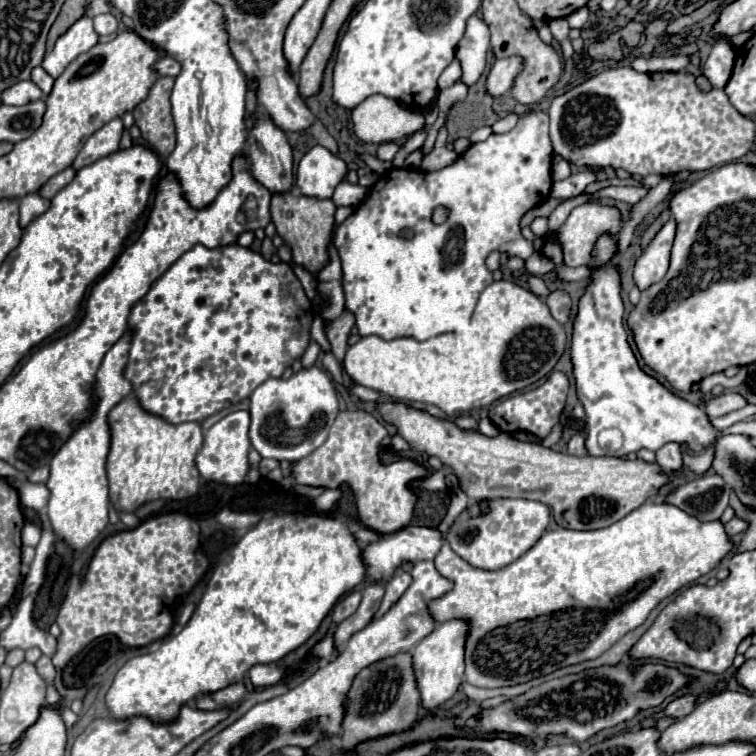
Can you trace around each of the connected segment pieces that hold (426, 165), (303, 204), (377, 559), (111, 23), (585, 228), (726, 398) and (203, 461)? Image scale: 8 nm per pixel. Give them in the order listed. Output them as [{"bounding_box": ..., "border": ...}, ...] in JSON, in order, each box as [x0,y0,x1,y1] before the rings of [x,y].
[{"bounding_box":[421,125,458,170],"border":[[[443,125],[438,132],[434,149],[424,157],[421,163],[421,170],[440,170],[454,162],[458,154],[447,147],[447,126]]]},{"bounding_box":[270,192,336,274],"border":[[[292,192],[272,194],[272,202],[270,202],[272,222],[274,222],[280,238],[292,248],[294,262],[308,268],[312,274],[316,274],[328,262],[326,244],[330,240],[330,232],[332,232],[332,224],[334,224],[334,212],[336,212],[336,206],[332,200],[294,196]]]},{"bounding_box":[362,526,444,582],"border":[[[406,526],[394,534],[382,536],[378,542],[370,544],[364,548],[362,558],[364,564],[368,566],[368,576],[374,580],[388,582],[394,572],[400,568],[402,562],[418,562],[418,560],[434,560],[434,556],[440,552],[444,544],[444,534],[438,528],[428,528],[428,526]]]},{"bounding_box":[94,14,118,34],"border":[[[112,14],[94,16],[94,30],[98,34],[114,34],[118,30],[118,20]]]},{"bounding_box":[522,202,620,266],"border":[[[586,202],[578,208],[574,208],[568,216],[568,220],[554,232],[546,232],[544,236],[534,236],[534,232],[530,228],[524,228],[522,230],[522,236],[526,240],[530,240],[534,244],[534,250],[536,252],[542,252],[544,244],[546,242],[556,242],[562,246],[562,252],[564,252],[564,264],[566,266],[584,266],[590,262],[590,252],[592,252],[592,246],[596,242],[596,238],[604,232],[610,232],[610,234],[618,234],[618,228],[620,228],[620,212],[616,208],[610,208],[610,206],[602,206],[598,202]]]},{"bounding_box":[702,394,746,418],"border":[[[722,394],[722,396],[712,396],[710,400],[706,400],[702,404],[702,408],[706,410],[708,418],[716,418],[716,416],[724,416],[730,414],[738,408],[744,408],[746,400],[740,394]]]},{"bounding_box":[196,410,250,486],"border":[[[238,410],[228,416],[224,416],[220,422],[216,422],[204,436],[204,446],[196,456],[196,468],[204,480],[212,482],[224,482],[230,486],[242,484],[246,470],[248,470],[248,458],[246,452],[250,450],[250,440],[248,440],[248,412]]]}]

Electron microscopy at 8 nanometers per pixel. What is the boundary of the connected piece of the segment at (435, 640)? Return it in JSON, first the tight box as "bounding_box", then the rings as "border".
{"bounding_box":[412,620,468,710],"border":[[[448,620],[434,628],[432,634],[428,634],[420,644],[416,644],[412,658],[414,658],[414,670],[418,678],[420,698],[422,706],[426,710],[432,710],[446,702],[462,684],[464,676],[464,644],[468,638],[468,622],[466,620]]]}

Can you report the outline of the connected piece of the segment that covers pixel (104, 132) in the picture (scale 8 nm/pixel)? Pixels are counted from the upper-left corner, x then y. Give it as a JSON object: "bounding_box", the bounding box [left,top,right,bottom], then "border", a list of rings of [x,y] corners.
{"bounding_box":[72,118,124,170],"border":[[[114,118],[112,122],[108,122],[106,126],[102,126],[98,132],[94,132],[84,148],[80,150],[80,154],[76,156],[72,168],[74,170],[80,170],[92,162],[96,162],[98,158],[104,158],[112,152],[118,150],[118,144],[120,144],[120,136],[122,136],[122,130],[124,130],[124,124],[120,118]]]}

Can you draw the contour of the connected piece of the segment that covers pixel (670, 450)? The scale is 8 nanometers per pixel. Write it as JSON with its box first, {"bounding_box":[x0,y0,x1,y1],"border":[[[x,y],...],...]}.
{"bounding_box":[656,444,682,472],"border":[[[666,444],[656,452],[656,462],[662,466],[664,472],[678,472],[682,468],[680,444]]]}

